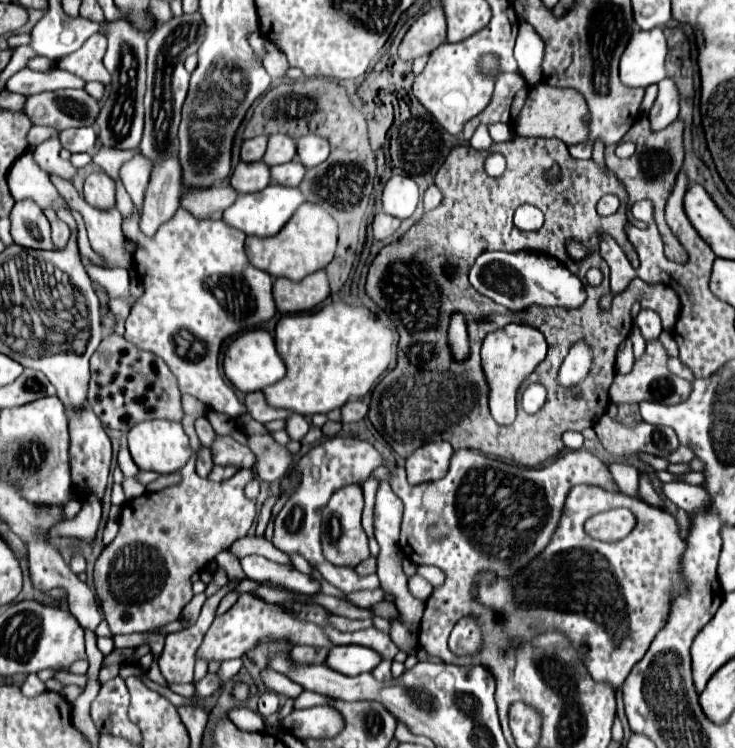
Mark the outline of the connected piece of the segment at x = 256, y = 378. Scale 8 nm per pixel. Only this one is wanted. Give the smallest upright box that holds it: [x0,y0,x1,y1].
[223,329,287,393]

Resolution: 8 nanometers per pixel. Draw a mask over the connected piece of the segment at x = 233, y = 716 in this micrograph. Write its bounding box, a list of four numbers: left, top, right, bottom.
[227,707,265,731]

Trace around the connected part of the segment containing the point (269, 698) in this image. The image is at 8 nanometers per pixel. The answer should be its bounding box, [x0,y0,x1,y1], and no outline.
[259,693,279,715]

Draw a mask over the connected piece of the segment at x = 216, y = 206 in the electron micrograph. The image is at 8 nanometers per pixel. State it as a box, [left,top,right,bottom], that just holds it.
[181,183,237,219]

